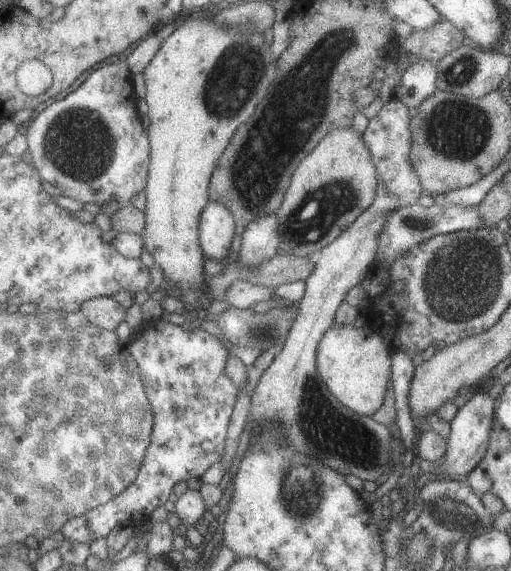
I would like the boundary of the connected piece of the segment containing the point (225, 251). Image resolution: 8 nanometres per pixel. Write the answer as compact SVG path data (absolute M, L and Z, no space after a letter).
M211 202L201 221L201 240L206 255L225 262L232 257L238 222L234 212L222 202Z

